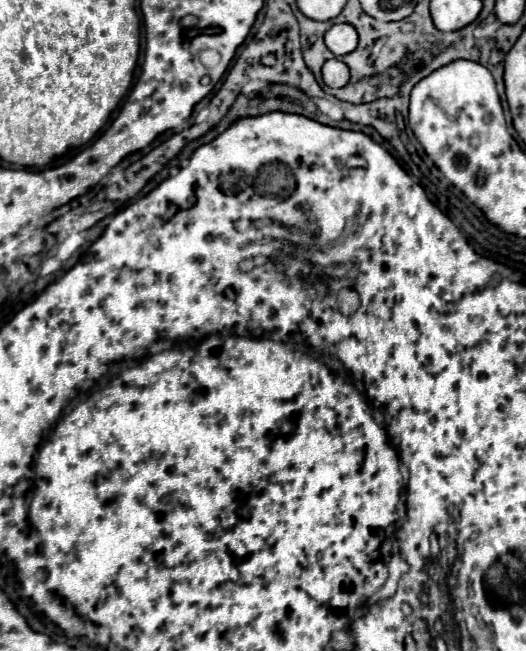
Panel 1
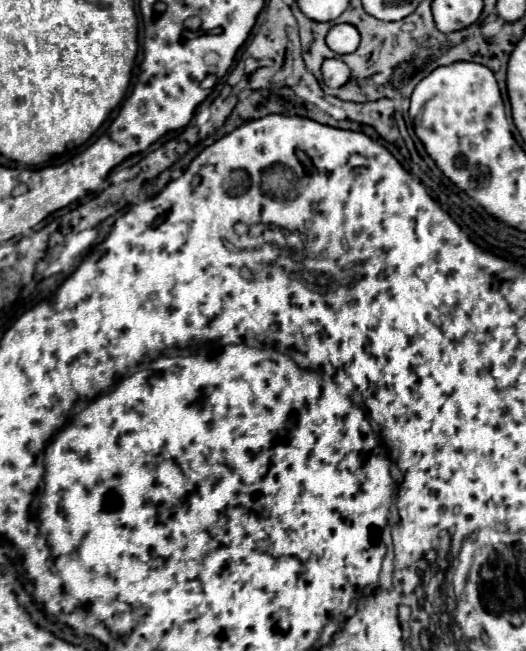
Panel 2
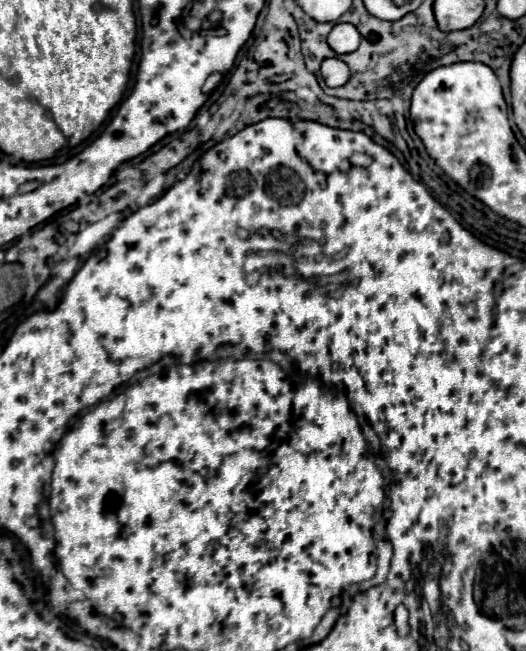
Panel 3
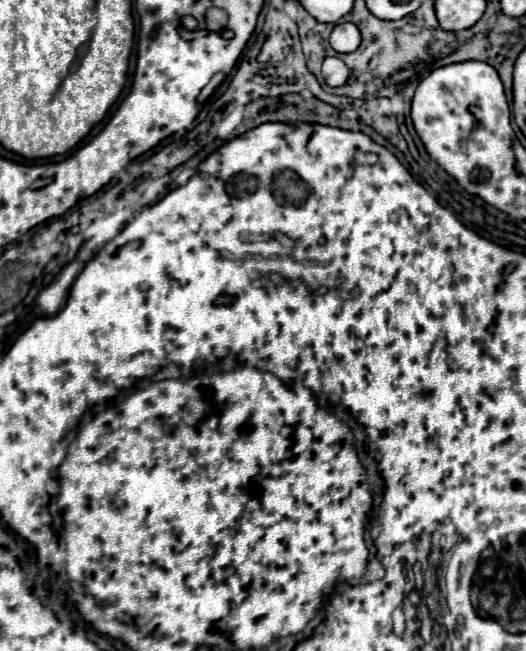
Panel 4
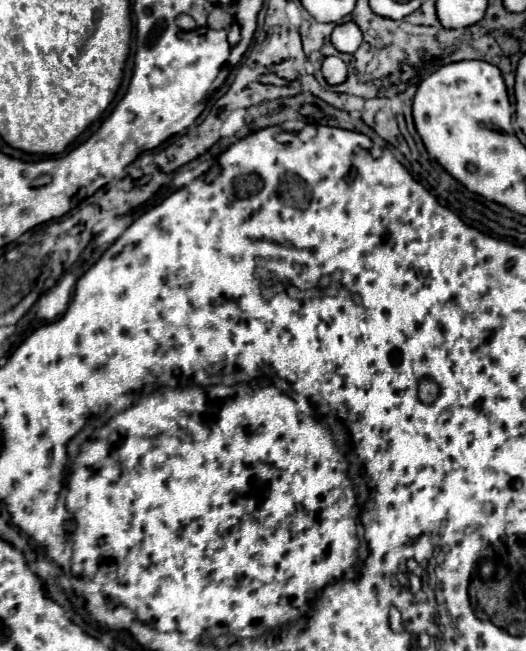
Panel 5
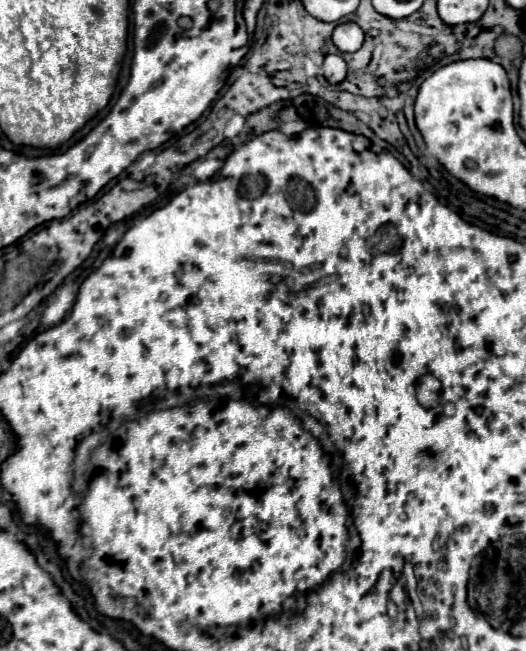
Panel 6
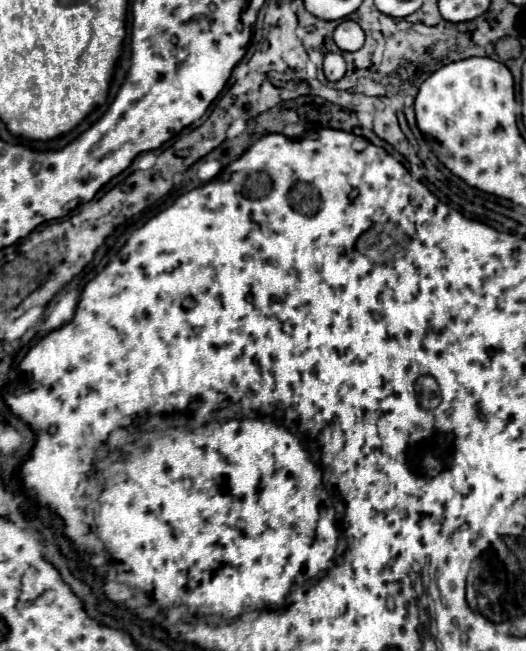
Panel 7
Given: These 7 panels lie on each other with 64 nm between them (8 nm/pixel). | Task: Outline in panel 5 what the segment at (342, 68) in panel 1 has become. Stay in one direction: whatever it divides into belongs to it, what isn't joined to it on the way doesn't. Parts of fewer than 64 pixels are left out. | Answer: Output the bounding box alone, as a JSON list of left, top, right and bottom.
[322,56,348,86]

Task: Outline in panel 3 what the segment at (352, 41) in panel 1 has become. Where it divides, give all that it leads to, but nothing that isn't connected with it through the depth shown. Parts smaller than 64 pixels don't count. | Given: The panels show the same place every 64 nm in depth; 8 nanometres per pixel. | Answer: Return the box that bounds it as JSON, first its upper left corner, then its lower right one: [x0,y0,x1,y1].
[328,24,360,54]

